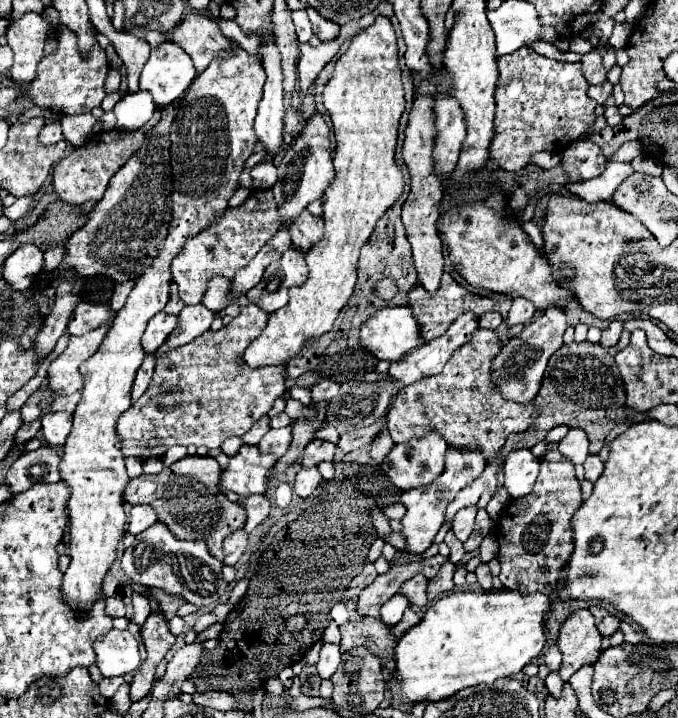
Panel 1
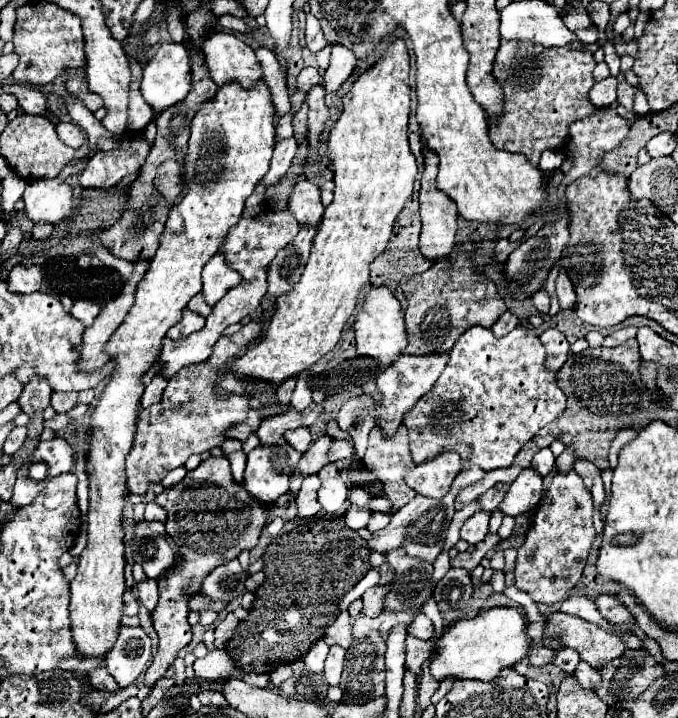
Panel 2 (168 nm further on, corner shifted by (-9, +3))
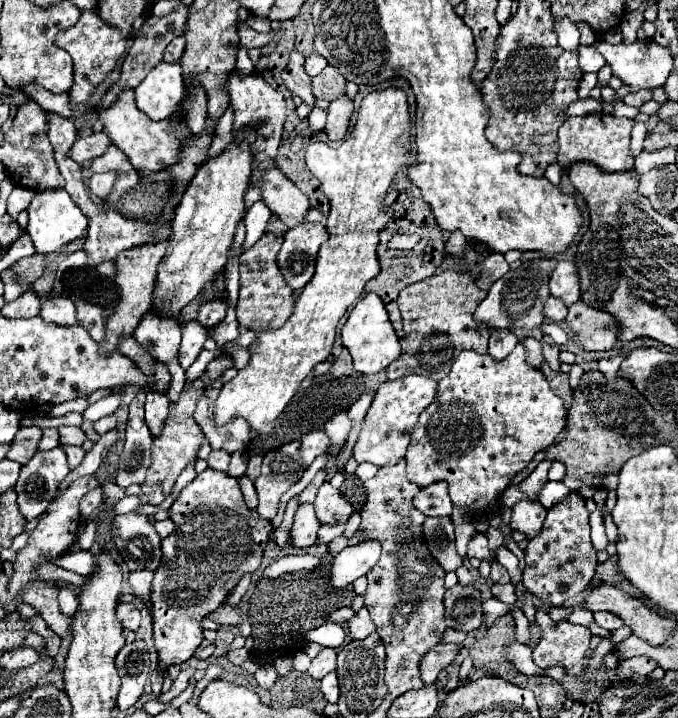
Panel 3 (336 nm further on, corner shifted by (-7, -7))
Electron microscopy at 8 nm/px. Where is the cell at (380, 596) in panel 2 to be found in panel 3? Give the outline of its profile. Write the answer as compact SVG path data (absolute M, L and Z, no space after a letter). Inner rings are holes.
M365 608L355 612L355 616L347 624L349 624L349 640L363 640L375 632L375 624Z

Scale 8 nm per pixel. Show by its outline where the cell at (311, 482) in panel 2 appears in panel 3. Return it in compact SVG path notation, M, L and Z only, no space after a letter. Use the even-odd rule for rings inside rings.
M301 504L295 514L295 522L291 528L291 546L295 548L309 548L315 544L319 532L319 520L315 518L313 504Z

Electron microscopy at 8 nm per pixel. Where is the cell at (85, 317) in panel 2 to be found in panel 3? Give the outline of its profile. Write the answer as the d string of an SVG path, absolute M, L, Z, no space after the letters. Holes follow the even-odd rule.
M49 298L41 302L41 312L43 320L49 320L51 324L61 324L61 326L75 326L77 316L75 316L75 306L69 298Z

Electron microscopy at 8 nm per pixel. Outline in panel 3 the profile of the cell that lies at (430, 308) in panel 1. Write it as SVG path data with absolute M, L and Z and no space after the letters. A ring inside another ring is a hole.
M453 270L429 276L401 290L399 310L405 330L401 340L403 352L401 358L387 366L387 380L397 380L407 374L421 374L439 382L449 374L451 364L457 360L459 352L475 350L477 354L487 354L491 332L473 320L473 312L485 296L487 292L479 290L467 272Z

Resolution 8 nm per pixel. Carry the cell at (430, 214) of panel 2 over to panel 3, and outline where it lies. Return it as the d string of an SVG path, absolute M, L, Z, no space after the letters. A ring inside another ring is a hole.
M453 232L453 234L449 236L449 240L447 240L445 250L447 250L447 254L451 254L453 258L461 260L463 254L465 254L465 244L467 244L465 236L461 236L461 232Z

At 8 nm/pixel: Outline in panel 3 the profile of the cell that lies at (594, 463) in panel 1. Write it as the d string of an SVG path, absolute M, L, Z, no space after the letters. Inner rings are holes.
M593 512L591 514L591 542L593 542L595 550L605 550L607 544L609 544L601 512Z

